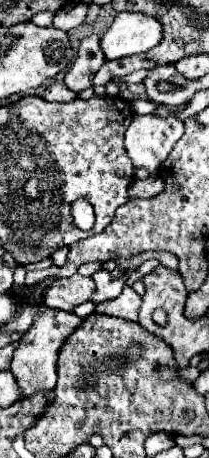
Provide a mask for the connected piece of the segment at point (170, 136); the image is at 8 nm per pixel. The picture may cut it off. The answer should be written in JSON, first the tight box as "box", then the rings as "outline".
{"box":[125,115,183,175],"outline":[[[135,115],[131,125],[125,131],[125,151],[135,167],[145,167],[151,175],[157,175],[157,169],[167,159],[177,139],[183,135],[183,123],[175,117],[159,117],[159,115]]]}

